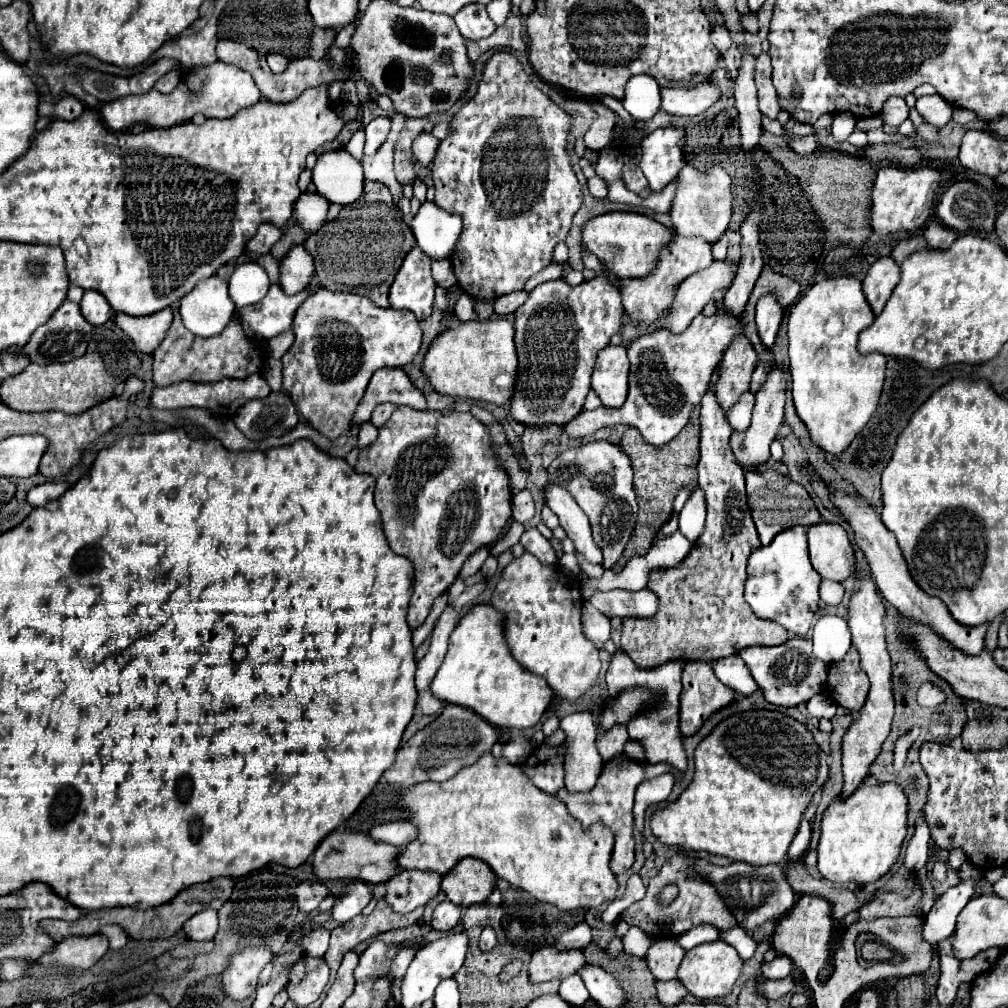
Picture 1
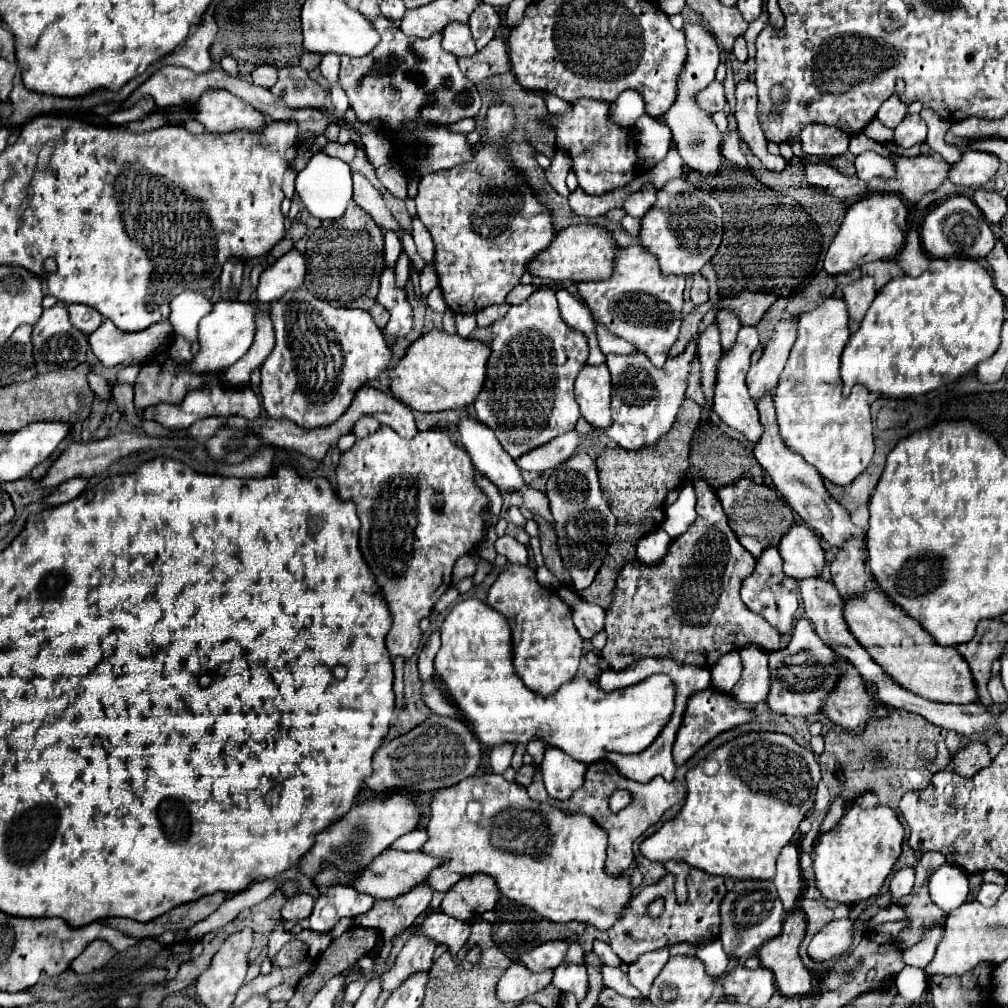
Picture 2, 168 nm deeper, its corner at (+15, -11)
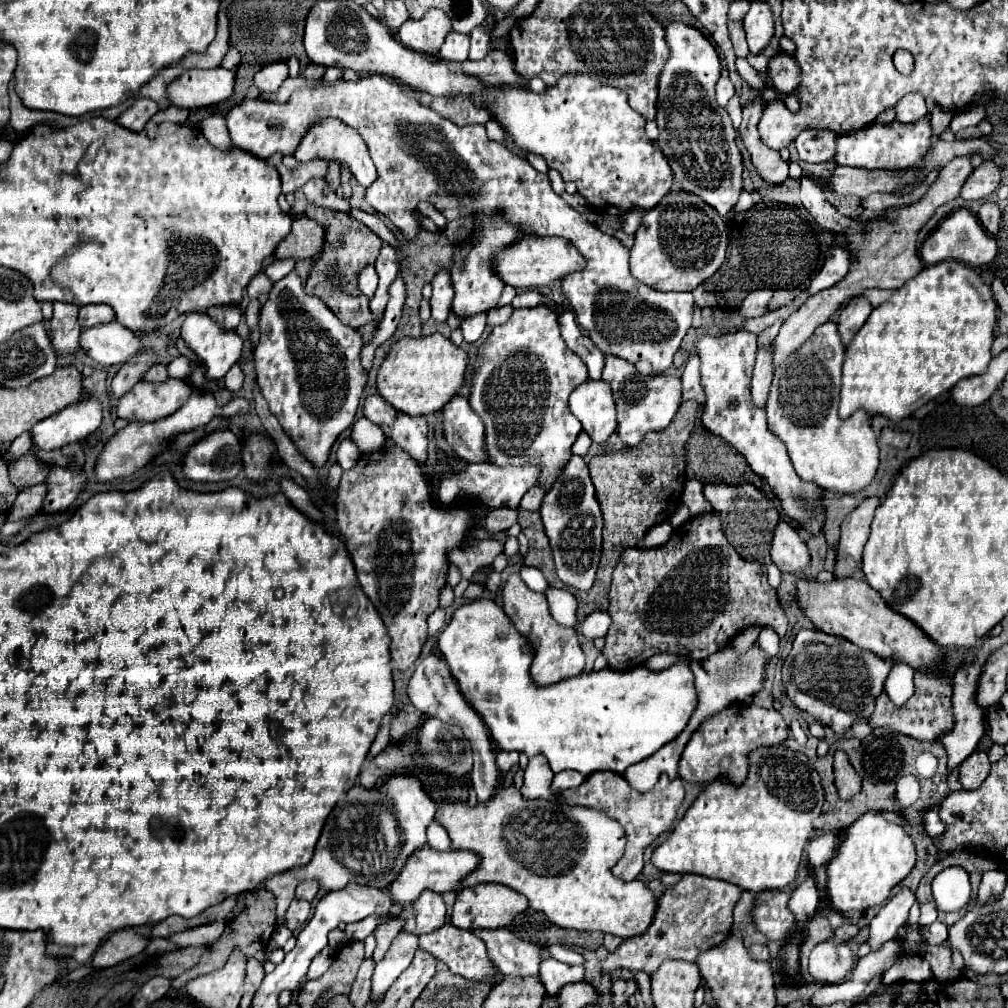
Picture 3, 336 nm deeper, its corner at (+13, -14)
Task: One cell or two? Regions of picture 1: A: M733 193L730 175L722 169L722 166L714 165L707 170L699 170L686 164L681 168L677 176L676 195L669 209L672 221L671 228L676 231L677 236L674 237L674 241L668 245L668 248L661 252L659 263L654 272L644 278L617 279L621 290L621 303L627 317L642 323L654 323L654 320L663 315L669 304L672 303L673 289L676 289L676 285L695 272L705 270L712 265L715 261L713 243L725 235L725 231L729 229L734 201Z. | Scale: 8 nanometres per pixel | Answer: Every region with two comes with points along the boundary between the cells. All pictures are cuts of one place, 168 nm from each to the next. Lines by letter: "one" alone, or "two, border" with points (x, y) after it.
A: two, border (677, 235), (698, 236), (712, 243)

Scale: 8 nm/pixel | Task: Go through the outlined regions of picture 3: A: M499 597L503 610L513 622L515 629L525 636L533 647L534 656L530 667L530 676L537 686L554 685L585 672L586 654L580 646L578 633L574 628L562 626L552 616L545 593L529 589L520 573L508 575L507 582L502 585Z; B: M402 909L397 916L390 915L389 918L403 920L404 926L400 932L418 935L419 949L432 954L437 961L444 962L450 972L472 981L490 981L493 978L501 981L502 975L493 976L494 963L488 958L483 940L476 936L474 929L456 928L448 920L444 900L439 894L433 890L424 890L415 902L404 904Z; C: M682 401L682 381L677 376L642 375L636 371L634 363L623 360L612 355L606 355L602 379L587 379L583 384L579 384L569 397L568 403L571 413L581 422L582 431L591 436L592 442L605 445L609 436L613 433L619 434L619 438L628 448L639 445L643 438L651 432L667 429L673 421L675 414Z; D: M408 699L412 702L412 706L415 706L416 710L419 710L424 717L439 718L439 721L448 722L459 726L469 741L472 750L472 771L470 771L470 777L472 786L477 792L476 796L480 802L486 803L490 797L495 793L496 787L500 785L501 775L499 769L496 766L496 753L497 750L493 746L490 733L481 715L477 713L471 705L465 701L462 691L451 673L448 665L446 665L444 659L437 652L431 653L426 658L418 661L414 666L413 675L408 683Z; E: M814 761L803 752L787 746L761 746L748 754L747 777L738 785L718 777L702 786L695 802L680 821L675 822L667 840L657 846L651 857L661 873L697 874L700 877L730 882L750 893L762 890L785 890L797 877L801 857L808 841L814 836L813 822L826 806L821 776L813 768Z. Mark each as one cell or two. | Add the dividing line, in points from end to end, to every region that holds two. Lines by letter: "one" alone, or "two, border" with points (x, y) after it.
A: one
B: two, border (447, 918), (437, 928), (418, 935)
C: two, border (601, 379), (611, 388), (615, 405), (616, 431)
D: one
E: one

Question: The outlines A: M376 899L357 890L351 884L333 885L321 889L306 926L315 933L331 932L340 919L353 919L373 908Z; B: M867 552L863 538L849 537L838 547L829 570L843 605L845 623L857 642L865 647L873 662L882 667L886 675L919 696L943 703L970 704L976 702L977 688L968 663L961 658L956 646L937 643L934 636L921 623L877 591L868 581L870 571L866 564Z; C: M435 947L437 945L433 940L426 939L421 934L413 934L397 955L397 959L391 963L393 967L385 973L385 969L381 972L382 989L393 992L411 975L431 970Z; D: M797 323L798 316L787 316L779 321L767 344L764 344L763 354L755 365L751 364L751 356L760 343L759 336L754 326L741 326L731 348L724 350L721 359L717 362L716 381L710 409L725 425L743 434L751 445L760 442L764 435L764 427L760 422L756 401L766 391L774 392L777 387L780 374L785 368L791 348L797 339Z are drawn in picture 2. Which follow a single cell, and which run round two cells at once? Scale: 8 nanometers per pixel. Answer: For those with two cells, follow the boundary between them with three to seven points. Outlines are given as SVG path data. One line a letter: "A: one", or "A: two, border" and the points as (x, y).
A: one
B: two, border (869, 585), (860, 594), (850, 595), (842, 600)
C: one
D: two, border (752, 364), (746, 372), (745, 382), (750, 397), (755, 402)

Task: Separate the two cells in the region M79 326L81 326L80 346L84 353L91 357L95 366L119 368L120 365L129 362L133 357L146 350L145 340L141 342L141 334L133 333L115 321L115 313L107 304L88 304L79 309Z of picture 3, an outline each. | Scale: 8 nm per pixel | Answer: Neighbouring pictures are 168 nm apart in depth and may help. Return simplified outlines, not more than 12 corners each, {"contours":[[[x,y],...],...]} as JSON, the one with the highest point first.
{"contours":[[[88,304],[79,309],[81,328],[115,321],[107,304]],[[112,321],[82,328],[95,366],[119,368],[146,350],[141,334]]]}

